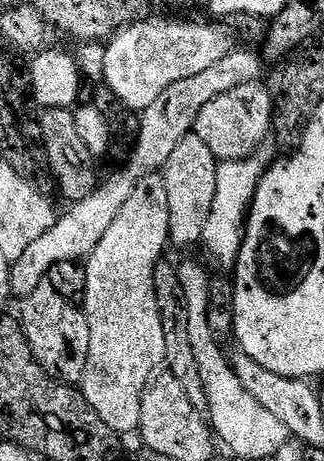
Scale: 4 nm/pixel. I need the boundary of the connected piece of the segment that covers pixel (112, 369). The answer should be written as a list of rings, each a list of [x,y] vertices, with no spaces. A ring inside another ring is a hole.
[[[159,174],[147,176],[137,185],[136,190],[131,194],[130,201],[122,208],[122,213],[118,214],[118,219],[114,221],[114,225],[110,226],[104,239],[98,245],[91,258],[86,263],[86,289],[82,296],[82,310],[85,317],[89,321],[90,327],[90,351],[89,361],[85,365],[85,383],[83,385],[85,391],[85,401],[96,407],[96,411],[103,415],[107,423],[114,424],[115,428],[121,428],[124,424],[132,422],[137,416],[139,410],[139,399],[141,388],[144,387],[145,381],[153,381],[156,379],[158,372],[166,363],[166,333],[164,332],[164,322],[160,316],[158,309],[158,301],[156,300],[156,286],[154,285],[154,273],[156,272],[157,263],[165,258],[164,246],[169,246],[168,238],[168,214],[170,213],[170,205],[166,201],[166,189],[164,188],[163,178]]]

